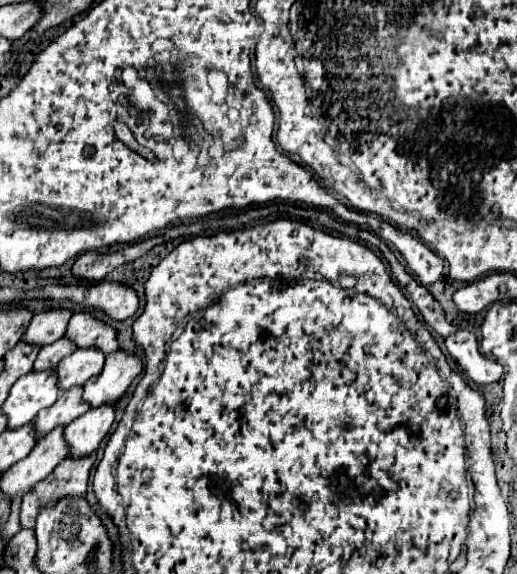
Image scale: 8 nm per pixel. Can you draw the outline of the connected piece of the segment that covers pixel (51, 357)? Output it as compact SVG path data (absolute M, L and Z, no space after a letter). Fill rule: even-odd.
M59 338L57 342L53 344L47 344L41 348L37 360L35 360L35 370L49 370L49 368L57 368L59 360L67 354L71 354L75 350L75 342L69 340L69 338Z

